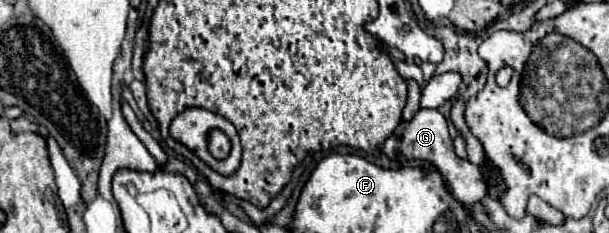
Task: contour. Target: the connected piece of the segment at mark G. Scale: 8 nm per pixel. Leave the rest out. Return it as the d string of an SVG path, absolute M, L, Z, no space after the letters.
M419 109L419 113L415 113L411 121L401 121L397 129L385 139L383 151L387 153L389 159L401 161L401 163L413 161L413 159L429 161L431 165L435 165L435 169L443 173L443 177L447 177L447 185L451 193L455 193L455 197L459 197L459 201L467 205L481 203L481 199L485 197L485 183L483 183L479 167L467 159L457 157L453 139L449 137L447 119L437 109Z

